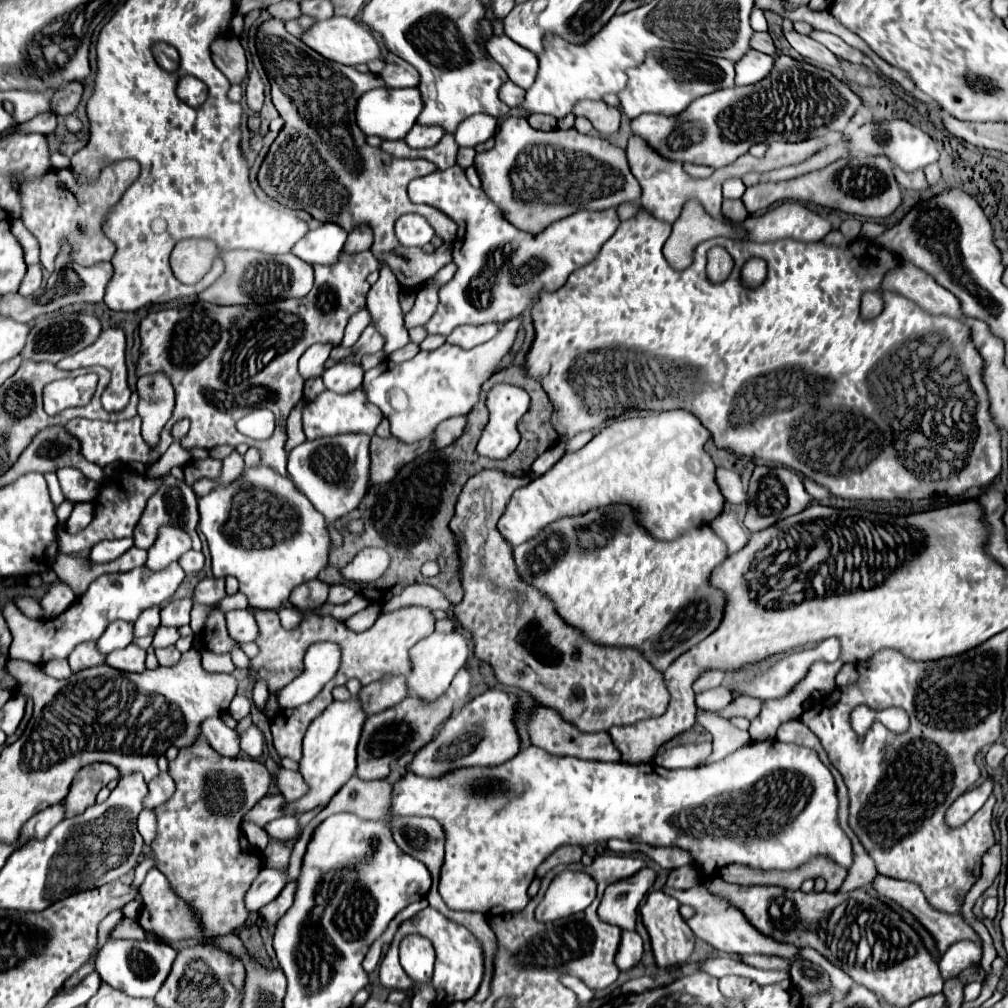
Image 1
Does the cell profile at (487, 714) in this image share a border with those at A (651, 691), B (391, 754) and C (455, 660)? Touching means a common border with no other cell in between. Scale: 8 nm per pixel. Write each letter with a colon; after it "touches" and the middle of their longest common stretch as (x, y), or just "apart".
A: touches (508, 688)
B: touches (436, 732)
C: apart

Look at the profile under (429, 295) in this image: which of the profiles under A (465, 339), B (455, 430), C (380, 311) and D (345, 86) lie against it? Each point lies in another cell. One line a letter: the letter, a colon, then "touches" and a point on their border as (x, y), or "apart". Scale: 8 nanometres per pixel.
A: apart
B: apart
C: touches (404, 323)
D: touches (422, 285)

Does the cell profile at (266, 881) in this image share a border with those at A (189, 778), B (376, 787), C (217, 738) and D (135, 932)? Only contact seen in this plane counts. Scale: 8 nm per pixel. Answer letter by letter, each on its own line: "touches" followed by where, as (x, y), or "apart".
A: touches (249, 888)
B: touches (288, 874)
C: apart
D: apart

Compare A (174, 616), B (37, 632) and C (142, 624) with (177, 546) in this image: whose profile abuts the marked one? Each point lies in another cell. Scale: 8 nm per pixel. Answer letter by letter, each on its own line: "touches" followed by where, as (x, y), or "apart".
A: apart
B: touches (159, 570)
C: apart

